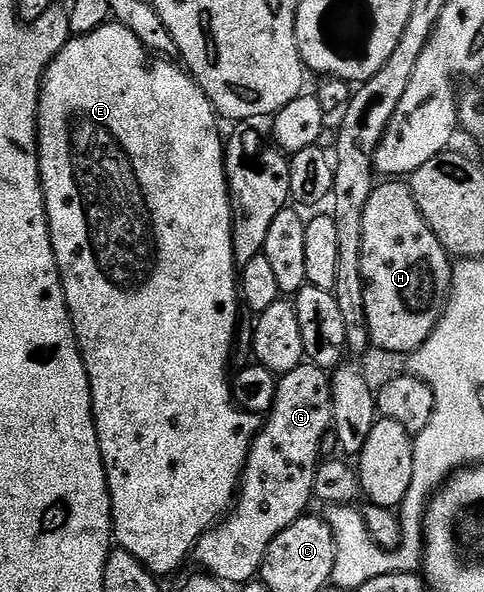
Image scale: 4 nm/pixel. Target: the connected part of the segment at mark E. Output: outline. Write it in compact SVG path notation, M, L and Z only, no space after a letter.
M110 20L110 21L108 21L108 22L106 22L106 23L105 23L105 25L103 25L103 26L100 26L100 27L99 27L99 28L95 28L95 32L87 32L87 33L86 33L86 34L79 34L79 35L76 35L76 36L73 36L73 37L70 37L70 39L69 39L69 43L68 43L68 44L66 44L66 46L65 46L65 47L64 47L64 48L63 48L63 49L61 49L61 51L60 51L60 52L58 52L58 53L57 53L57 55L56 55L56 56L54 56L54 57L53 57L53 59L52 59L52 60L51 60L51 64L50 64L50 65L49 65L49 67L47 67L47 68L46 68L46 69L45 69L45 75L43 75L43 77L42 77L42 78L41 78L41 95L40 95L40 96L39 96L39 106L38 106L38 108L37 108L37 151L38 151L38 152L39 152L39 172L40 172L40 173L41 173L41 187L42 187L42 188L43 188L43 196L44 196L44 197L45 197L45 215L46 215L46 216L47 216L47 220L48 220L48 221L49 221L49 235L50 235L50 236L51 236L51 244L52 244L52 245L53 245L53 251L54 251L54 252L55 252L55 260L56 260L56 261L57 261L57 267L58 267L58 268L59 268L59 272L60 272L60 273L61 273L61 283L62 283L62 284L63 284L63 292L64 292L64 293L65 293L65 306L66 306L66 308L67 308L67 309L68 309L68 310L69 310L69 315L70 315L70 316L71 316L71 324L72 324L72 325L73 325L73 331L74 331L74 332L75 332L75 336L76 336L76 337L77 337L77 347L78 347L78 348L79 348L79 349L80 349L80 350L81 350L81 355L82 355L82 356L83 356L83 360L84 360L84 361L85 361L85 367L86 367L86 368L87 368L87 376L88 376L88 377L89 377L89 383L90 383L90 384L91 384L91 396L92 396L92 397L93 397L93 419L94 419L94 420L95 420L95 429L96 429L96 430L97 430L97 435L98 435L98 436L99 436L99 448L100 448L100 449L101 449L101 455L102 455L102 456L103 456L103 468L104 468L104 469L105 469L105 475L106 475L106 476L107 476L107 484L108 484L108 485L109 485L109 495L110 495L110 496L111 496L111 508L112 508L112 509L113 509L113 537L114 537L114 539L115 539L115 542L116 542L116 545L117 545L117 546L118 546L118 547L120 547L120 549L122 549L122 550L126 550L126 551L127 551L127 552L131 552L131 556L135 556L135 560L139 560L139 561L140 561L140 562L141 562L141 563L143 563L143 565L144 565L144 566L146 566L146 567L147 567L147 568L148 568L148 570L150 570L150 571L151 571L151 573L152 573L152 574L153 574L153 575L155 575L155 576L162 576L162 575L161 575L161 574L169 574L169 573L171 573L171 572L172 572L172 570L177 570L177 569L179 569L179 568L180 568L180 566L181 566L181 561L183 561L183 560L184 560L184 558L186 558L186 559L188 559L188 558L189 558L189 557L190 557L190 555L192 555L192 552L193 552L193 547L194 547L194 546L196 546L196 545L197 545L197 542L198 542L198 541L199 541L199 540L200 540L200 539L201 539L201 537L202 537L202 536L204 536L204 534L205 534L205 533L207 533L207 531L208 531L208 530L211 530L211 529L213 529L213 527L214 527L214 526L216 526L216 525L217 525L217 523L218 523L218 522L220 522L220 521L222 521L222 519L224 519L224 517L225 517L225 515L226 515L226 514L227 514L227 513L228 513L228 512L229 512L229 510L230 510L230 508L231 508L231 507L232 507L232 505L233 505L233 503L234 503L234 501L235 501L235 499L236 499L236 496L237 496L237 488L238 488L238 486L239 486L239 485L240 485L240 479L241 479L241 473L242 473L242 471L244 471L244 470L245 470L245 460L246 460L246 456L247 456L247 455L248 455L248 454L249 454L249 445L251 445L251 444L252 444L252 442L253 442L253 438L254 438L254 437L255 437L255 436L256 436L256 435L257 435L257 431L258 431L258 429L259 429L259 418L258 418L258 415L256 415L256 414L248 414L248 413L247 413L247 412L246 412L246 411L245 411L245 410L240 410L240 408L238 408L238 407L237 407L237 406L236 406L236 405L235 405L235 403L233 403L233 393L232 393L232 387L231 387L231 369L230 369L230 370L229 370L229 358L230 358L230 362L231 362L231 357L232 357L232 356L233 356L233 355L234 355L234 352L235 352L235 339L236 339L236 336L237 336L237 328L238 328L238 325L239 325L239 319L237 319L237 306L238 306L238 310L239 310L239 268L238 268L238 267L237 267L237 265L236 265L236 264L235 264L235 256L234 256L234 255L233 255L233 245L232 245L232 244L231 244L231 220L232 220L232 219L233 219L233 217L232 217L232 216L231 216L231 204L230 204L230 203L229 203L229 185L228 185L228 184L227 184L227 176L226 176L226 175L225 175L225 142L224 142L224 141L223 141L223 134L222 134L222 138L221 138L221 134L220 134L220 132L219 132L219 131L217 131L217 122L218 122L218 123L219 123L219 115L218 115L218 113L217 113L217 111L216 111L216 110L214 110L214 108L213 108L213 106L212 106L212 104L210 104L210 103L209 103L209 97L208 97L208 96L207 96L207 95L205 95L205 94L204 94L204 92L203 92L203 91L202 91L202 90L201 90L201 88L200 88L200 86L198 86L198 84L197 84L197 81L195 81L195 80L194 80L194 78L193 78L193 75L192 75L192 74L190 74L190 73L188 73L188 72L186 72L186 71L185 71L185 70L184 70L184 69L182 69L182 67L181 67L181 66L180 66L180 65L177 65L177 66L178 66L178 67L177 67L177 66L173 66L173 65L177 65L177 64L174 64L174 63L173 63L173 62L172 62L172 61L169 61L169 60L166 60L166 59L164 59L164 58L158 58L158 57L156 57L156 56L154 56L154 55L152 55L152 54L150 54L150 53L149 53L149 50L148 50L148 48L146 48L146 46L144 46L144 45L143 45L143 44L139 44L139 39L137 39L137 37L136 37L136 36L135 36L135 32L131 32L131 28L123 28L123 24L119 24L119 23L118 23L118 22L114 22L114 21L112 21L112 20Z

